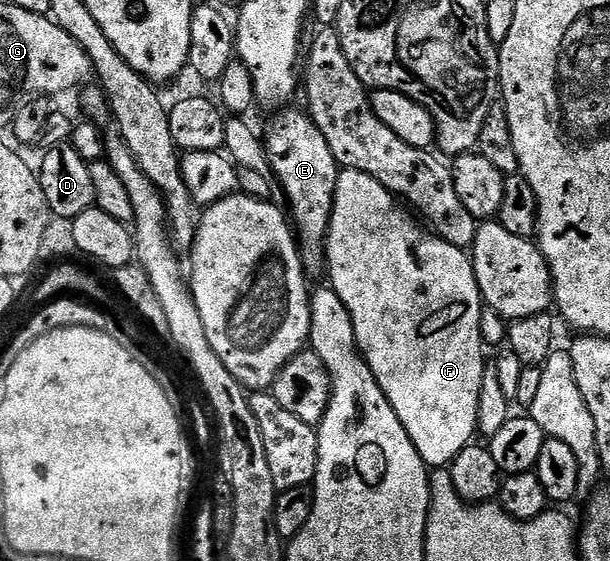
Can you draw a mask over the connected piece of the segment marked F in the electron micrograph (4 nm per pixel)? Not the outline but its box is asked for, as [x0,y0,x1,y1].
[326,170,485,469]

